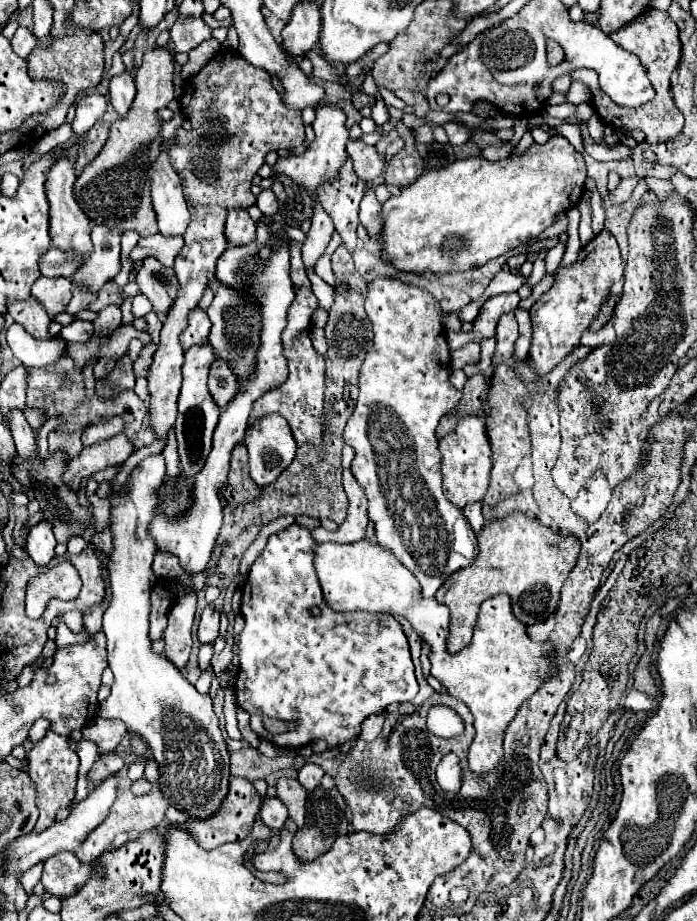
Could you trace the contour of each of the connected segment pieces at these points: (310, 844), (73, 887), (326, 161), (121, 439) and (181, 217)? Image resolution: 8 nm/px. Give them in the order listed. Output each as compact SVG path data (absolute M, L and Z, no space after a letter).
M318 786L316 790L312 790L308 794L308 802L306 802L306 824L302 830L298 830L294 834L294 840L292 840L292 846L294 846L294 852L300 856L302 862L310 862L310 860L316 860L322 852L328 852L334 844L334 840L342 834L346 834L348 826L348 820L346 820L346 814L344 814L344 798L340 796L340 792L336 788L332 790L324 790L322 786Z
M60 852L44 862L42 884L54 896L72 896L86 884L98 864L82 864L72 852Z
M320 106L316 110L316 120L312 124L316 140L306 148L304 154L300 156L288 156L288 158L278 158L274 164L274 170L278 174L288 176L300 190L304 190L310 198L312 204L318 202L318 188L326 182L332 182L340 168L344 166L348 154L346 154L346 142L348 142L348 128L346 128L346 116L338 106Z
M124 434L104 440L102 444L82 448L82 452L70 460L70 464L64 472L64 480L68 484L72 484L72 488L80 488L82 478L88 478L94 472L104 470L108 466L126 462L134 450L136 450L134 444Z
M164 150L148 170L152 206L164 236L182 236L190 224L190 212L182 194L182 182L174 172L168 150Z

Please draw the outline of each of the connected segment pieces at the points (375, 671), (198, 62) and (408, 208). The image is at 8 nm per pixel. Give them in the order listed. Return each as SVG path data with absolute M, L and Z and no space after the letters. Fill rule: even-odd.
M292 524L284 530L280 530L278 534L272 534L268 538L268 544L264 548L264 552L256 558L256 562L252 564L250 572L248 572L248 578L242 586L242 616L246 620L246 626L244 630L240 632L240 670L238 670L238 676L236 676L236 684L234 684L234 692L236 692L236 702L242 710L246 710L250 714L250 728L264 740L276 744L276 746L282 746L282 748L296 748L296 746L306 746L306 744L312 744L314 740L326 740L328 746L342 746L344 742L348 740L354 740L358 738L360 734L360 724L364 718L372 716L372 714L380 714L384 712L390 704L400 704L400 702L410 702L416 692L418 692L418 682L416 682L416 676L414 676L414 664L410 660L410 650L408 650L408 640L406 640L406 634L402 632L398 620L394 616L370 616L370 614L364 614L364 612L334 612L330 606L326 606L324 598L322 598L322 588L318 584L318 576L316 576L316 570L314 570L314 546L316 546L316 540L312 538L310 530L298 526L298 524ZM318 606L322 610L322 616L314 618L310 614L310 608ZM262 714L270 716L270 718L276 718L276 720L296 720L298 726L292 730L292 732L284 732L284 734L272 734L264 728L264 722L262 722Z
M214 38L204 40L200 46L196 46L194 50L188 52L190 58L188 58L188 62L182 66L180 76L182 76L182 78L192 78L196 72L200 72L200 68L202 68L216 52L220 52L220 48L222 48L222 44L220 44L218 40L214 40Z
M550 136L546 144L534 144L522 156L510 156L500 162L486 162L480 156L456 160L446 168L426 172L426 176L420 176L414 184L402 188L398 196L390 196L382 204L382 260L400 272L414 274L446 274L482 266L492 258L528 244L532 238L552 226L554 216L558 212L566 212L572 206L570 190L582 192L584 180L584 158L564 136ZM510 208L518 208L518 216L510 216Z

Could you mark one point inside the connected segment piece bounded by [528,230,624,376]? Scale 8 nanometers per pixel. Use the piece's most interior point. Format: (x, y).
(559, 318)

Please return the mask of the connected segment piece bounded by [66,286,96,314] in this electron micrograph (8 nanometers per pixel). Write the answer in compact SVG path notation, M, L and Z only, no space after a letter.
M74 286L74 288L72 288L72 300L68 302L66 312L68 312L68 314L76 314L76 312L80 312L80 310L86 310L86 306L88 306L90 302L94 302L94 300L96 300L96 296L92 296L90 292Z

